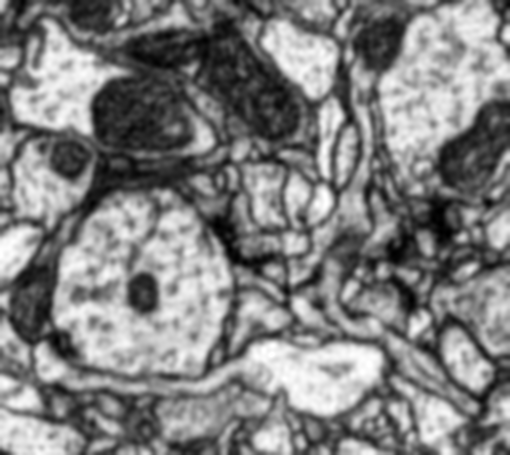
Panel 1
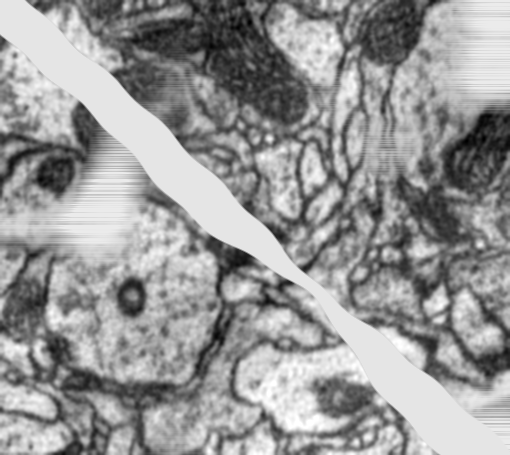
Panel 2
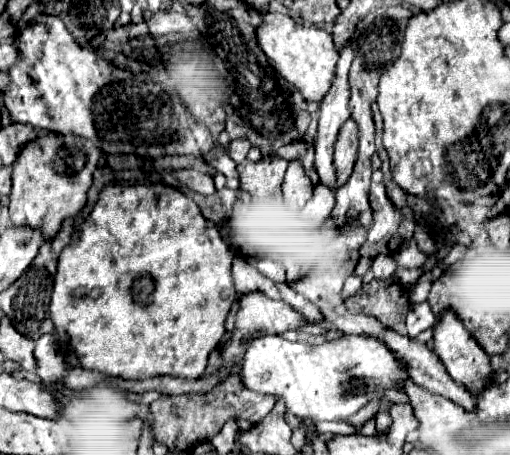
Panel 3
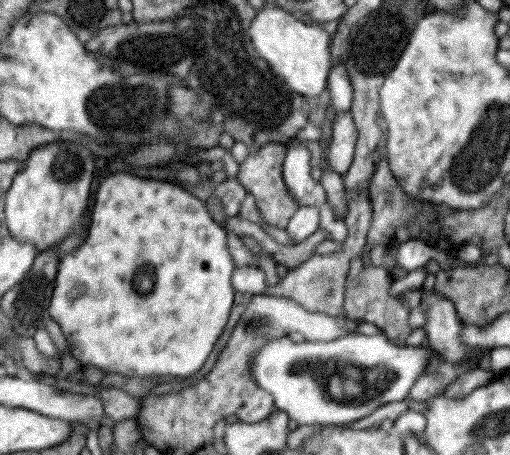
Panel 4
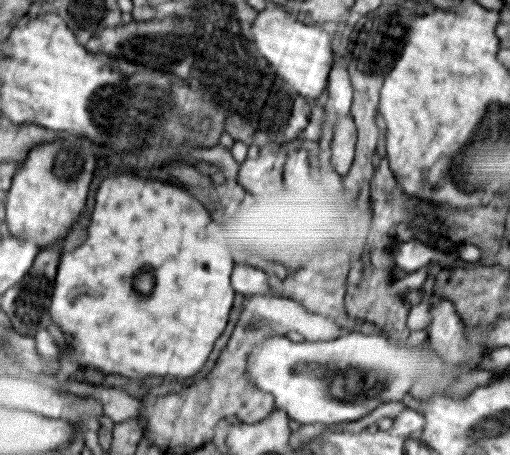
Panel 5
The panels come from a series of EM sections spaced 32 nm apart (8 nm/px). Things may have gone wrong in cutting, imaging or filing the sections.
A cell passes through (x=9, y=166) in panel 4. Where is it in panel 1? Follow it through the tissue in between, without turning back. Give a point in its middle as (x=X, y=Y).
(x=3, y=179)

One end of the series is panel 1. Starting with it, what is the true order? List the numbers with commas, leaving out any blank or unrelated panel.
1, 3, 2, 5, 4

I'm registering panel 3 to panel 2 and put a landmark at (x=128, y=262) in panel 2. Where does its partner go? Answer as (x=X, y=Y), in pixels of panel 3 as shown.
(x=142, y=249)

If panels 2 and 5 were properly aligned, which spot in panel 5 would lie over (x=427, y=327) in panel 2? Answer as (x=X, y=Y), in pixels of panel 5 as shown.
(x=410, y=343)

